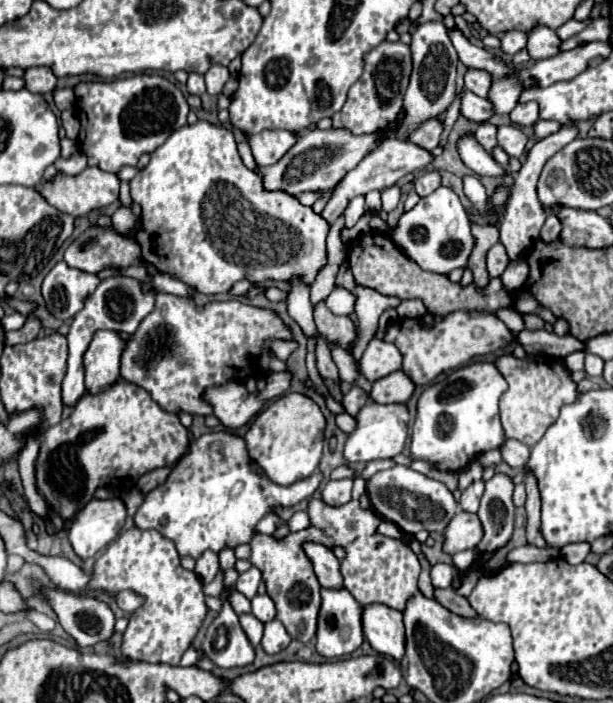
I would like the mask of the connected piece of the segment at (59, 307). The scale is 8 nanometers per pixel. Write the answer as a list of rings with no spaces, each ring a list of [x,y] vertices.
[[[57,262],[45,276],[41,294],[49,312],[57,320],[67,320],[83,308],[85,298],[95,292],[99,282],[97,274],[71,270],[65,262]]]

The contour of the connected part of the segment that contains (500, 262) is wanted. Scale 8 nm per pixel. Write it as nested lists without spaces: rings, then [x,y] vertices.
[[[499,242],[495,244],[489,252],[487,252],[487,272],[491,278],[501,278],[501,274],[505,272],[505,268],[509,266],[509,256],[505,246]]]

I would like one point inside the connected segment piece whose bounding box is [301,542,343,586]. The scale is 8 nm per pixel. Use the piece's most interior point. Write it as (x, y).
(326, 566)

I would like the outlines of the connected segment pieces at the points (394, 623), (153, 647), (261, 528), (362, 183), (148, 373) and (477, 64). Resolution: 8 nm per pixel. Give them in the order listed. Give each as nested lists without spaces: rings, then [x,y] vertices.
[[[367,604],[361,612],[363,634],[383,656],[393,660],[403,658],[403,620],[401,612],[385,604]]]
[[[133,526],[113,540],[95,560],[89,588],[105,590],[113,598],[121,590],[133,590],[145,598],[143,606],[129,616],[129,624],[123,632],[121,652],[131,660],[177,666],[207,616],[199,576],[181,566],[181,556],[175,544],[157,530],[141,530]]]
[[[267,514],[257,526],[255,526],[255,532],[257,534],[273,534],[283,522],[275,516],[275,514]]]
[[[387,138],[387,140],[383,140],[375,150],[371,150],[371,152],[359,162],[359,166],[355,166],[355,170],[347,172],[347,174],[343,176],[343,180],[335,186],[335,194],[333,194],[333,198],[329,200],[329,204],[325,206],[325,210],[323,210],[323,214],[321,214],[323,220],[325,220],[329,226],[333,226],[335,220],[343,214],[343,210],[345,210],[345,206],[347,206],[347,202],[349,202],[351,198],[355,198],[357,194],[367,194],[367,192],[371,192],[371,190],[389,188],[389,186],[393,186],[395,182],[399,182],[403,176],[407,176],[407,174],[411,174],[411,172],[417,172],[417,170],[423,170],[427,164],[431,164],[431,160],[433,160],[433,156],[431,156],[427,150],[423,150],[423,148],[419,148],[419,146],[411,144],[411,142],[397,140],[397,138]]]
[[[159,294],[155,298],[155,310],[143,318],[139,324],[139,330],[127,340],[123,358],[121,358],[121,376],[127,382],[135,382],[137,386],[143,386],[155,402],[171,412],[189,412],[189,414],[201,414],[207,416],[211,414],[211,406],[207,406],[201,396],[203,390],[209,386],[217,386],[229,380],[245,380],[245,376],[251,374],[255,362],[265,348],[261,342],[265,340],[287,340],[291,332],[287,326],[269,310],[255,308],[237,300],[227,300],[227,302],[209,302],[205,306],[197,306],[193,298],[183,298],[183,296],[173,296],[173,294]]]
[[[449,28],[447,30],[455,50],[457,50],[457,56],[459,60],[467,66],[467,68],[477,68],[477,70],[487,70],[493,78],[499,78],[499,74],[507,74],[507,64],[497,58],[495,54],[491,54],[489,50],[485,48],[479,48],[475,44],[471,44],[463,32],[459,28]]]

